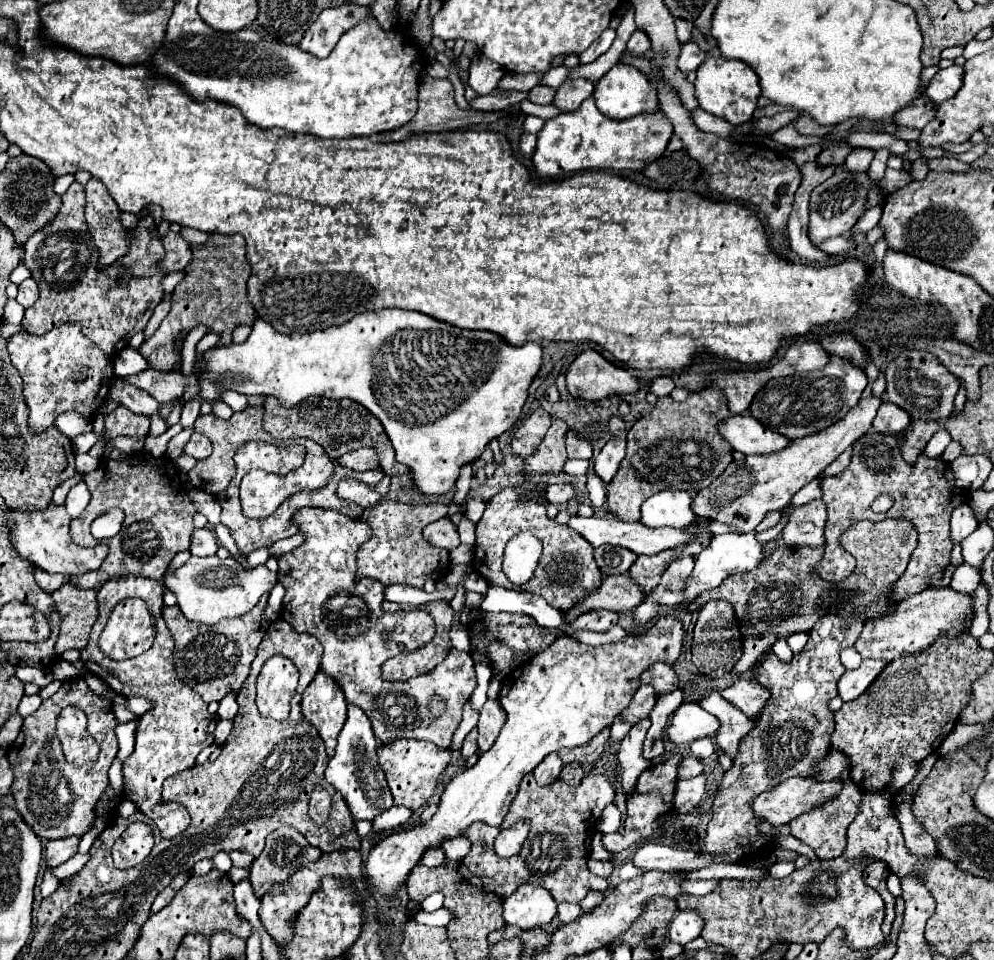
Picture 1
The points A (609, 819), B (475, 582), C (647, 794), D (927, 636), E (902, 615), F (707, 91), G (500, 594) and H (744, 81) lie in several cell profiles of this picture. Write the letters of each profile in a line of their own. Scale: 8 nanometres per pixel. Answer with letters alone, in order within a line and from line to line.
A
B
C
D E
F H
G

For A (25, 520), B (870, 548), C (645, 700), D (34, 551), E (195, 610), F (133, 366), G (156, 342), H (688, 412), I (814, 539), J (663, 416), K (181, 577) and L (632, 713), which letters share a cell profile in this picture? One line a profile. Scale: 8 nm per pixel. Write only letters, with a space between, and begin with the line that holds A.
A D
B
C L
E K
F
G
H J
I

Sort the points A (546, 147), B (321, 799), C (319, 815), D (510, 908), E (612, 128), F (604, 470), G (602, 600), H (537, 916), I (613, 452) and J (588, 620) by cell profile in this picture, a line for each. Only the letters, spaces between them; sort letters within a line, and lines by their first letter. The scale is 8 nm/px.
A E
B C
D H
F I
G
J

